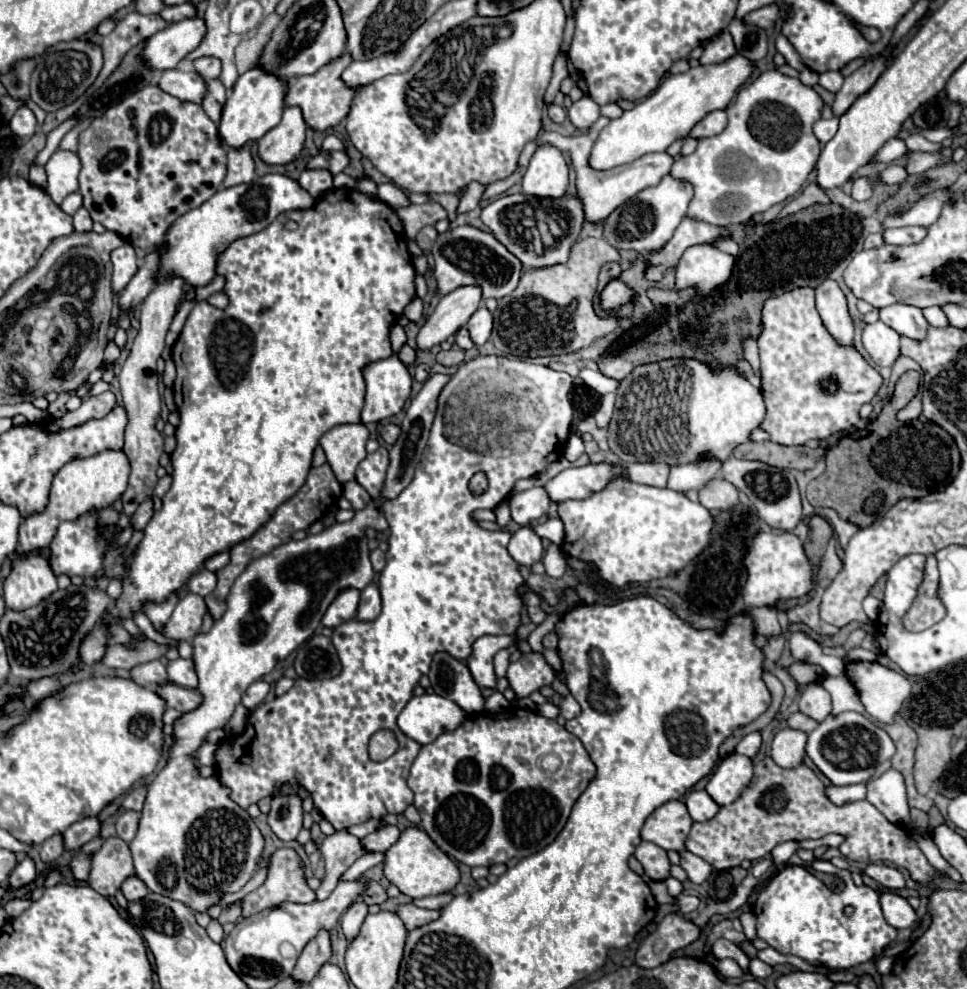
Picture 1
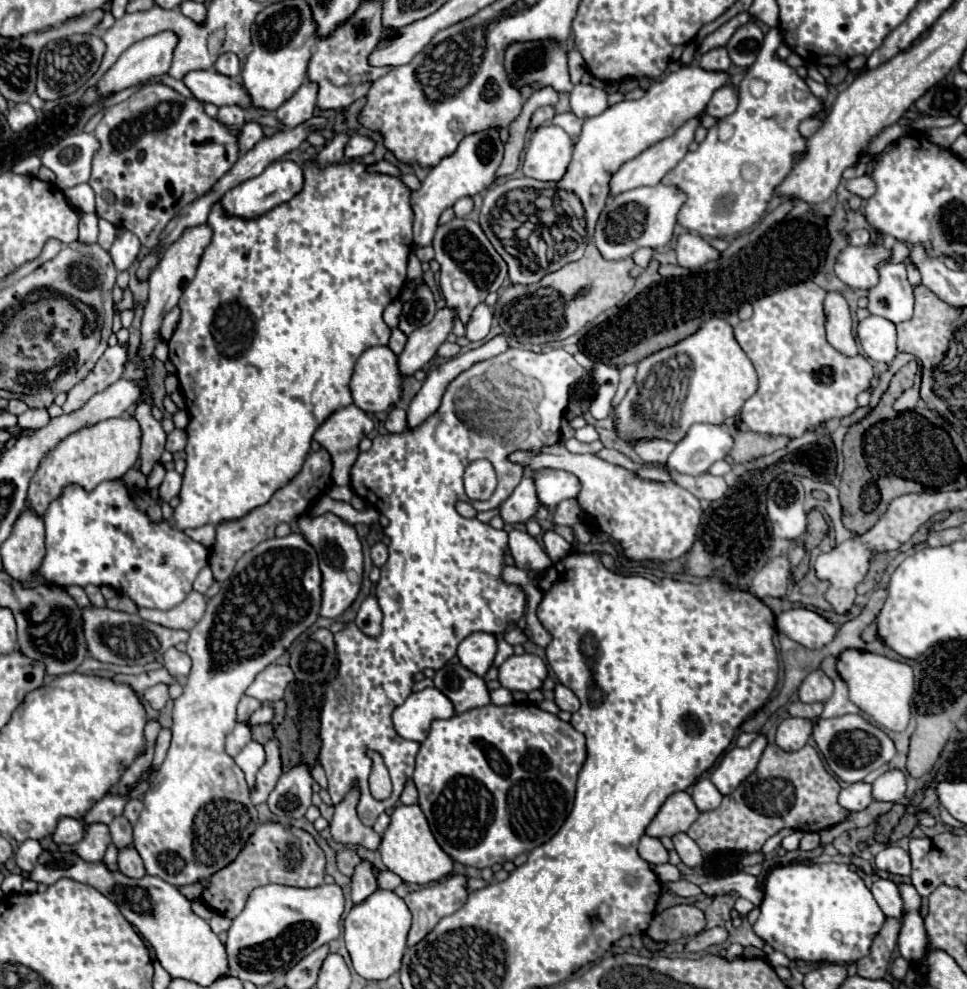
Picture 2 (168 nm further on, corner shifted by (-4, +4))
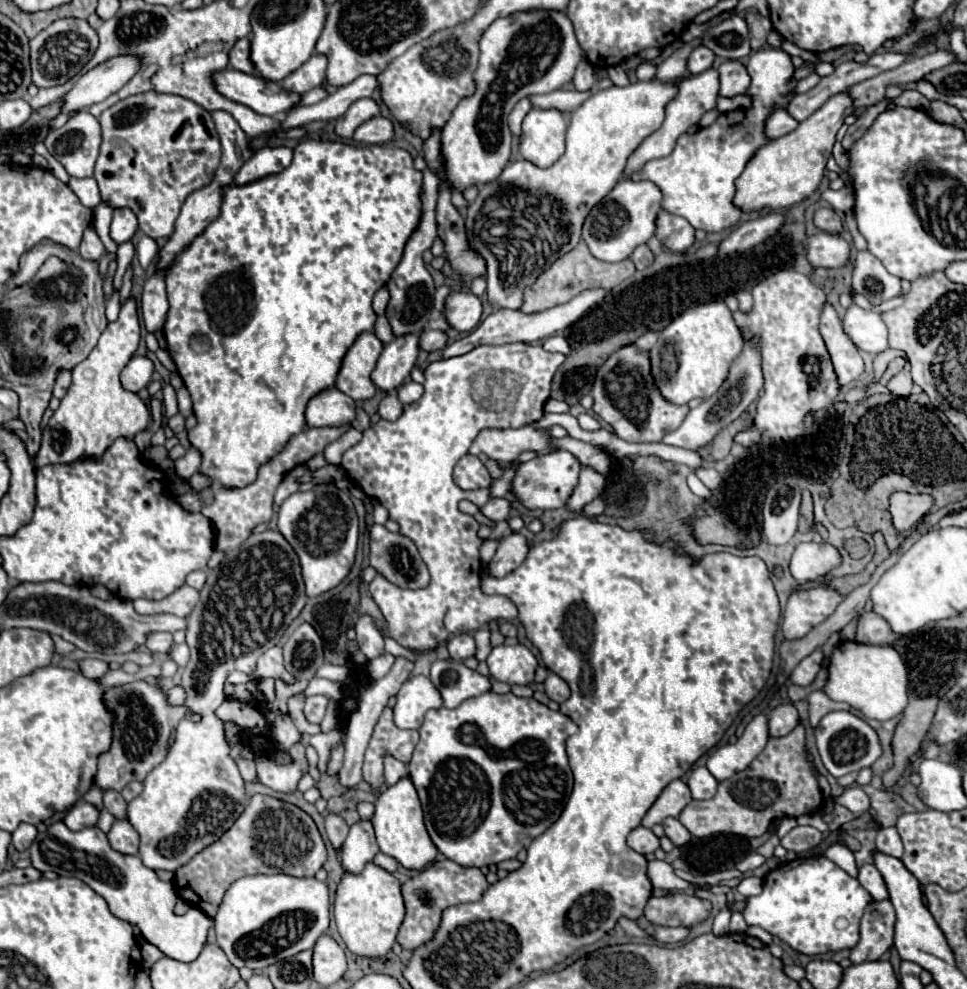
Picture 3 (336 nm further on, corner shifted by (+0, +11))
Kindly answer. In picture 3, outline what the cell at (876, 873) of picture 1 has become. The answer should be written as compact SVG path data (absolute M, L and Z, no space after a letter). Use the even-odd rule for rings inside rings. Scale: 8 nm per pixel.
M889 827L889 829L879 829L877 833L877 839L875 839L875 849L883 855L891 855L891 857L897 857L901 859L903 857L903 843L899 839L899 833L895 827Z

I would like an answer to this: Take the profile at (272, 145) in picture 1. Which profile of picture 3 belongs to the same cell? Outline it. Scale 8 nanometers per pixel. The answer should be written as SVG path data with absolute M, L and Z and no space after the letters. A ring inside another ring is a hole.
M311 55L311 59L307 63L303 63L297 71L293 71L289 77L285 77L281 81L281 87L289 93L307 93L313 87L323 85L325 81L325 67L327 67L327 59L323 55Z

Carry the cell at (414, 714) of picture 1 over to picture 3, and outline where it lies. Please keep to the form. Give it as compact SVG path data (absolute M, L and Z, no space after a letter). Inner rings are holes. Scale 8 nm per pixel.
M411 677L403 683L403 687L397 693L397 703L393 707L395 725L399 729L419 729L425 713L441 705L441 693L433 687L433 683L427 677Z

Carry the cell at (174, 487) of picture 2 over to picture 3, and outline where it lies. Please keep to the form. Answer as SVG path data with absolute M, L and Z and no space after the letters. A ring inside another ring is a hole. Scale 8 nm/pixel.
M191 447L181 459L175 461L175 473L177 473L177 477L187 481L199 469L199 463L201 463L201 455Z

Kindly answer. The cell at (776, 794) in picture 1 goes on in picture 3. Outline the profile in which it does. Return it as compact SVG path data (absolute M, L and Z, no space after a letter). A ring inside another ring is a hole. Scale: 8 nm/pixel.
M803 725L795 727L785 737L771 737L763 749L761 755L753 759L753 763L741 771L735 773L731 779L725 779L719 783L717 795L709 801L691 801L679 815L679 821L687 827L687 831L695 837L709 837L713 833L733 833L741 837L761 837L773 819L783 817L801 817L801 815L813 815L823 807L823 793L819 787L819 771L813 767L813 763L807 759L807 743L805 743L805 729Z

